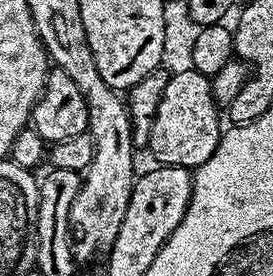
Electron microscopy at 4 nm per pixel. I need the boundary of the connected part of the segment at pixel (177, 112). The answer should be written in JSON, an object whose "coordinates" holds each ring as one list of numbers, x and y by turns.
{"coordinates":[[196,70,171,74,165,93,161,93,153,133,149,137,149,154,155,158,154,162,164,167,194,169,209,161,219,144,219,115,221,119,221,108,215,102,208,76]]}

